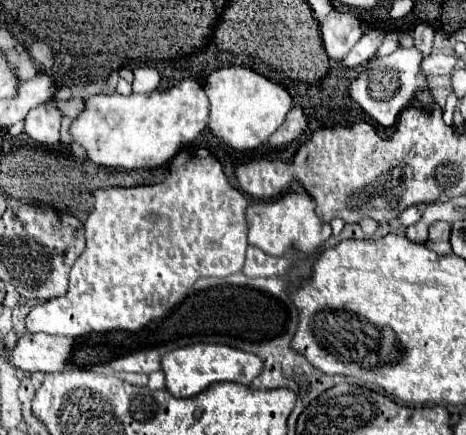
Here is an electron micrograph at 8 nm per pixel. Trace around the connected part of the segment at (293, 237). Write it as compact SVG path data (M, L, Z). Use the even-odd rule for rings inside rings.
M283 194L273 200L253 202L247 208L247 222L249 222L249 244L259 246L267 254L283 256L289 248L297 250L299 254L313 254L329 236L331 226L317 218L315 202L307 194Z

